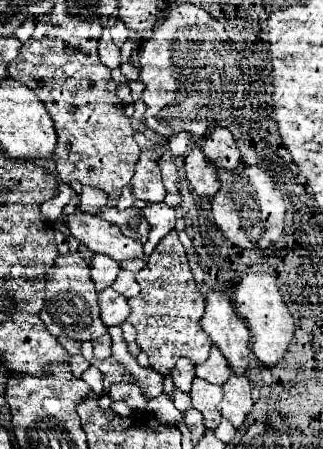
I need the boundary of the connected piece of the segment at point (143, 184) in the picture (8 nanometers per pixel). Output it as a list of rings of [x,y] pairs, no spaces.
[[[162,149],[144,151],[142,157],[140,157],[140,161],[136,163],[134,177],[130,181],[132,195],[136,199],[144,199],[144,201],[164,201],[166,189],[164,189],[164,183],[162,183],[160,167],[158,167],[160,153],[162,153]]]

